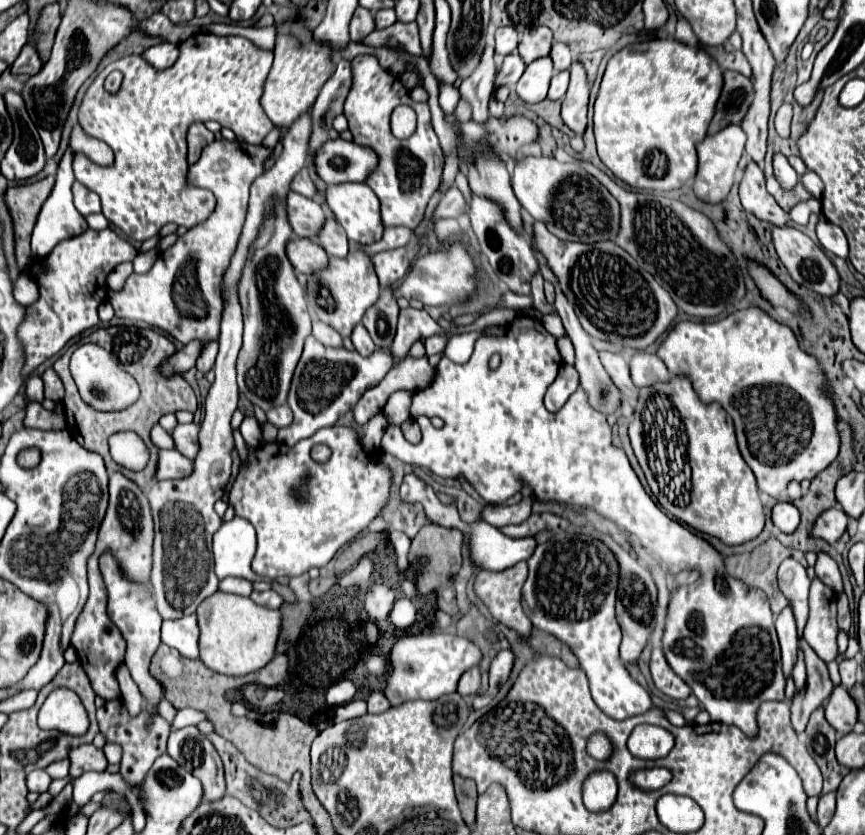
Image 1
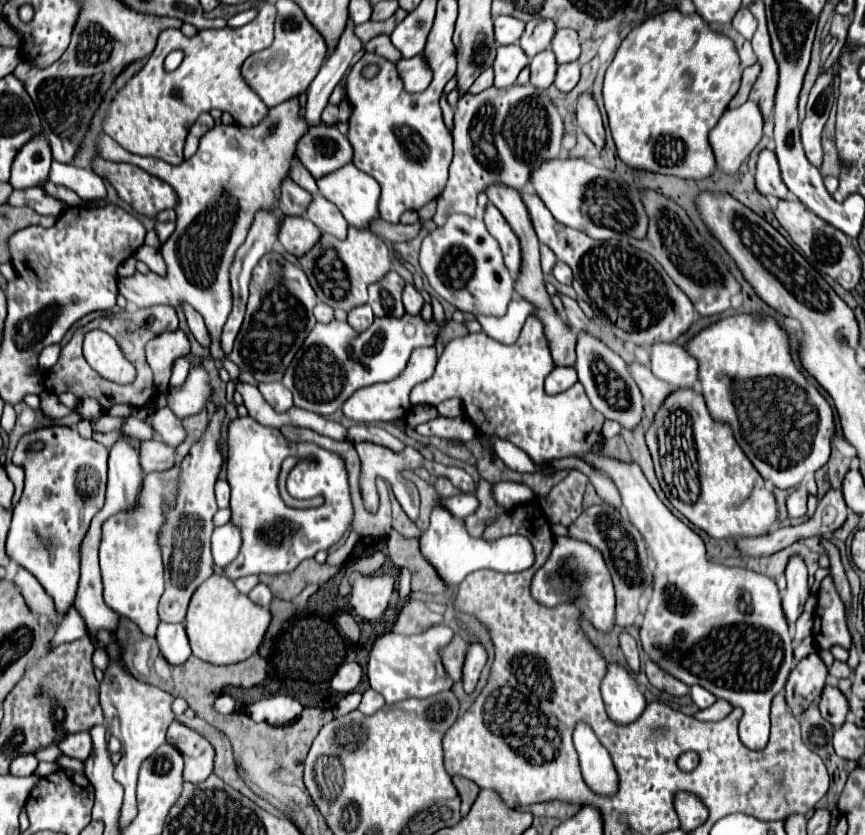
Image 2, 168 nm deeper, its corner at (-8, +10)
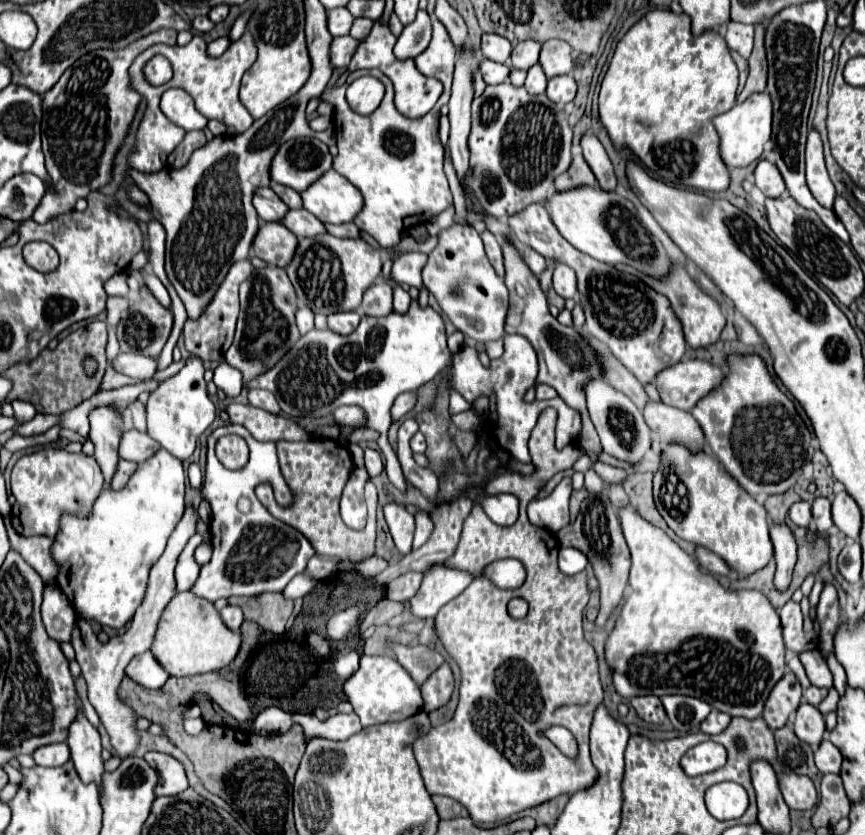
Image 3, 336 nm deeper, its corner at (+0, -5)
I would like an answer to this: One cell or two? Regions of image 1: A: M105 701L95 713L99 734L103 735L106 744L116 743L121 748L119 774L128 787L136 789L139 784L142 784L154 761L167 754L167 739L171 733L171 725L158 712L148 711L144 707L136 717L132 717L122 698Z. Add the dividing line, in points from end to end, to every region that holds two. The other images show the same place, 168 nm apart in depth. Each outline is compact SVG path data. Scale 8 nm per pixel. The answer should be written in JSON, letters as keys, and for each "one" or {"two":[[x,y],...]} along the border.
{"A":"one"}

